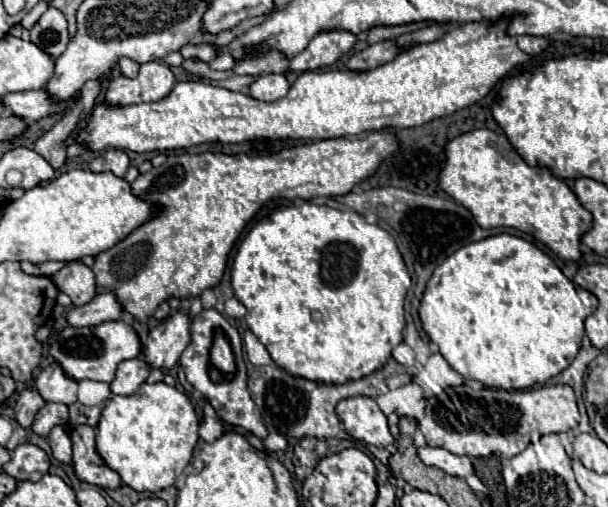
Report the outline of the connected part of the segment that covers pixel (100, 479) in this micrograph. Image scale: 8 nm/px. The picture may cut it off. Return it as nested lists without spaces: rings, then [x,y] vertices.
[[[76,425],[70,429],[72,439],[72,461],[78,479],[98,485],[102,489],[118,489],[122,485],[120,475],[112,471],[96,451],[94,429],[86,425]]]

